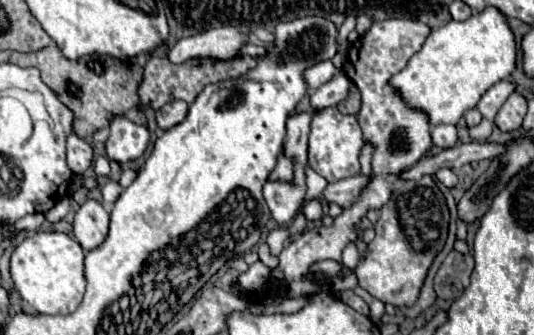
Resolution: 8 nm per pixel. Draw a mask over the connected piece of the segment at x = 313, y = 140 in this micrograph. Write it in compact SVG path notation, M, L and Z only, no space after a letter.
M326 108L312 116L310 124L310 146L308 146L308 162L314 172L324 176L328 182L336 182L342 178L350 178L360 174L360 152L364 146L362 130L358 126L356 116L342 114L338 108Z

